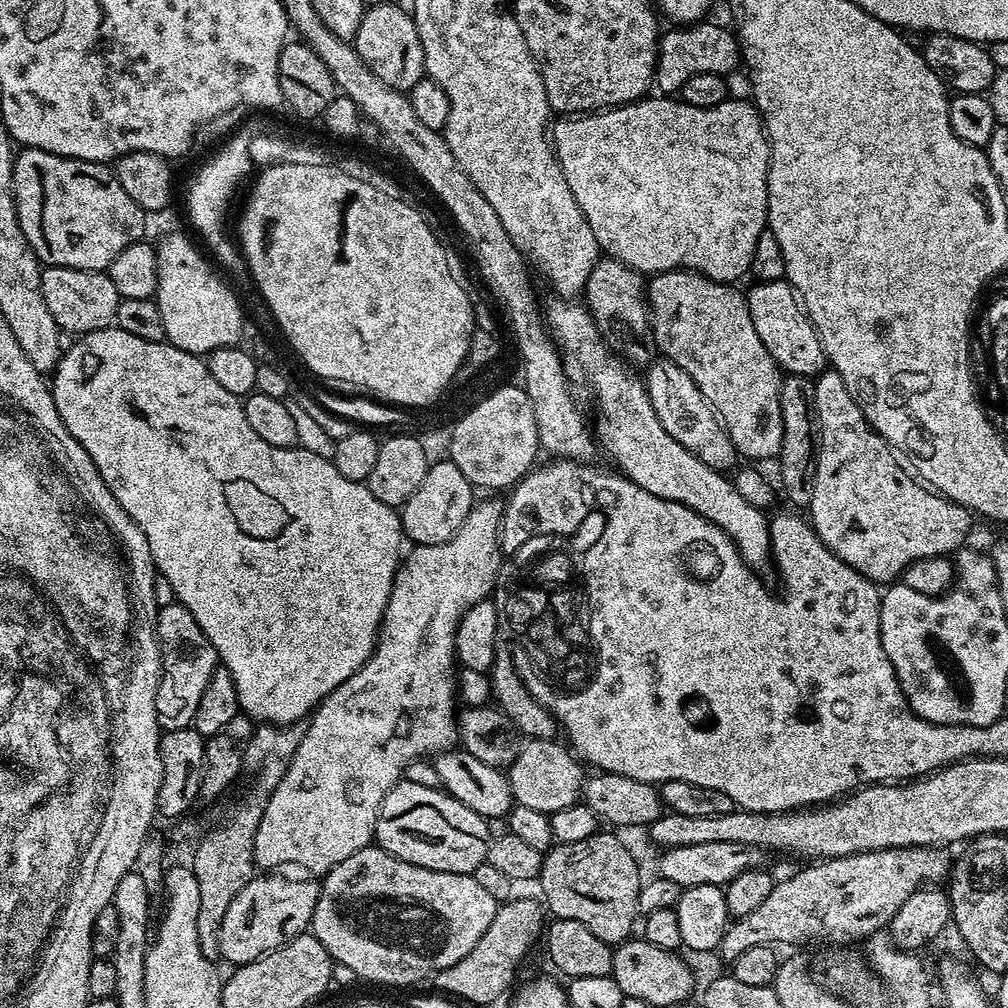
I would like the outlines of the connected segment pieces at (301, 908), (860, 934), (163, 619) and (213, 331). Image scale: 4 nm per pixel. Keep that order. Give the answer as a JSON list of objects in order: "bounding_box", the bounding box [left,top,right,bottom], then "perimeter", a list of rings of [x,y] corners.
[{"bounding_box":[218,874,320,966],"perimeter":[[[257,874],[242,886],[242,890],[238,890],[238,898],[230,902],[218,934],[221,961],[229,960],[232,966],[249,964],[265,952],[281,948],[286,942],[309,931],[314,906],[318,906],[320,884],[312,878],[287,880],[280,875],[284,874]]]},{"bounding_box":[718,847,950,962],"perimeter":[[[943,847],[934,848],[891,848],[890,850],[874,850],[859,852],[833,860],[812,862],[809,868],[793,874],[789,880],[777,879],[772,885],[770,894],[762,901],[762,906],[754,906],[750,914],[735,917],[729,923],[726,934],[718,949],[718,956],[725,962],[738,958],[738,954],[750,950],[750,946],[766,944],[852,944],[855,940],[867,941],[868,937],[877,935],[887,929],[894,914],[898,914],[898,906],[910,898],[920,888],[936,886],[947,881],[950,876],[950,856]]]},{"bounding_box":[156,602,218,732],"perimeter":[[[169,602],[161,607],[156,615],[156,637],[159,638],[161,663],[160,681],[156,691],[156,713],[158,726],[164,732],[182,730],[191,725],[198,710],[198,702],[210,682],[210,674],[218,666],[218,657],[210,638],[202,634],[202,626],[194,622],[194,614],[186,606]]]},{"bounding_box":[154,232,246,358],"perimeter":[[[172,232],[169,236],[162,237],[160,244],[155,245],[155,250],[158,286],[154,299],[158,314],[162,314],[167,343],[173,344],[175,348],[193,352],[201,358],[207,357],[208,353],[218,348],[239,345],[240,335],[244,332],[244,326],[246,327],[244,312],[240,309],[237,293],[213,267],[209,257],[203,251],[200,253],[192,245],[191,238],[180,232]]]}]

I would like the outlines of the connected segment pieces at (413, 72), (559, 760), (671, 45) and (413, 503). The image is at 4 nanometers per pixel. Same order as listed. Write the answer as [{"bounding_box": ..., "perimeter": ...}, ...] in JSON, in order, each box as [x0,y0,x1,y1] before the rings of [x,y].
[{"bounding_box":[354,4,425,94],"perimeter":[[[376,4],[365,11],[362,22],[358,26],[354,37],[356,53],[386,82],[386,86],[397,88],[405,94],[411,92],[412,87],[425,79],[424,51],[422,42],[418,38],[416,23],[412,21],[412,13],[407,7],[399,8],[396,4]]]},{"bounding_box":[506,740,585,814],"perimeter":[[[528,740],[521,747],[516,760],[506,769],[515,803],[549,814],[566,810],[566,806],[578,803],[584,791],[585,765],[563,743],[561,744],[556,740]]]},{"bounding_box":[654,22,742,93],"perimeter":[[[697,22],[687,26],[672,26],[668,33],[661,35],[656,49],[656,75],[654,84],[661,93],[679,93],[686,78],[694,74],[718,74],[727,77],[742,64],[740,42],[731,27],[723,28],[720,24]]]},{"bounding_box":[399,458,474,545],"perimeter":[[[443,458],[437,462],[429,463],[426,470],[426,478],[422,478],[418,490],[414,490],[414,494],[410,494],[408,501],[399,509],[400,526],[405,537],[408,536],[413,541],[413,545],[421,544],[441,544],[446,542],[451,536],[462,526],[462,522],[466,522],[466,518],[470,514],[474,503],[474,489],[472,483],[466,478],[466,474],[462,474],[462,470],[458,470],[458,466],[454,466],[451,458]]]}]

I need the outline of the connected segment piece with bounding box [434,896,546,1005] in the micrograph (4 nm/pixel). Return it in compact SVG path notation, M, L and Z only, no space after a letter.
M524 896L505 900L497 907L494 922L486 926L486 934L478 938L478 946L466 954L454 966L435 973L434 981L441 993L468 1004L492 1004L516 980L516 967L524 960L524 955L541 939L546 928L546 908L539 899Z

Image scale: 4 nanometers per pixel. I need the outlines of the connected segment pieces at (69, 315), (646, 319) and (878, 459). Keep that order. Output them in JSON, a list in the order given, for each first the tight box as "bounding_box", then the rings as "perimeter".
[{"bounding_box":[40,266,121,333],"perimeter":[[[48,266],[41,271],[40,281],[42,298],[46,298],[46,306],[50,314],[54,314],[54,322],[58,322],[61,333],[97,332],[115,325],[116,311],[121,298],[118,290],[114,290],[114,282],[110,282],[107,271],[87,272],[77,268]]]},{"bounding_box":[582,259,652,366],"perimeter":[[[597,259],[594,270],[590,270],[590,278],[586,282],[582,296],[588,311],[596,319],[600,337],[621,360],[632,366],[647,366],[652,363],[652,321],[646,303],[646,280],[641,273],[618,260]]]},{"bounding_box":[810,370,973,586],"perimeter":[[[825,370],[815,377],[815,382],[820,438],[810,523],[822,543],[877,586],[899,581],[914,560],[948,556],[965,547],[973,513],[914,478],[858,410],[846,382],[836,372]]]}]

